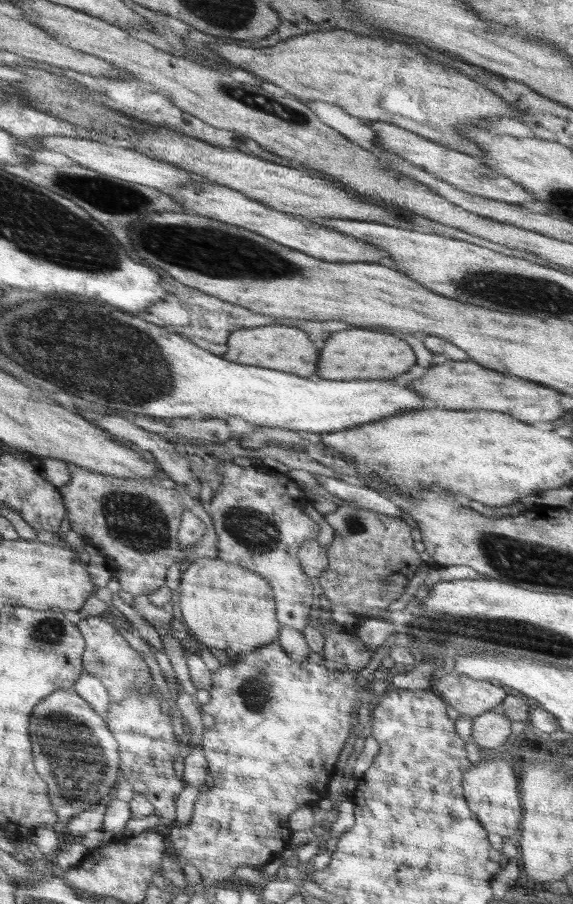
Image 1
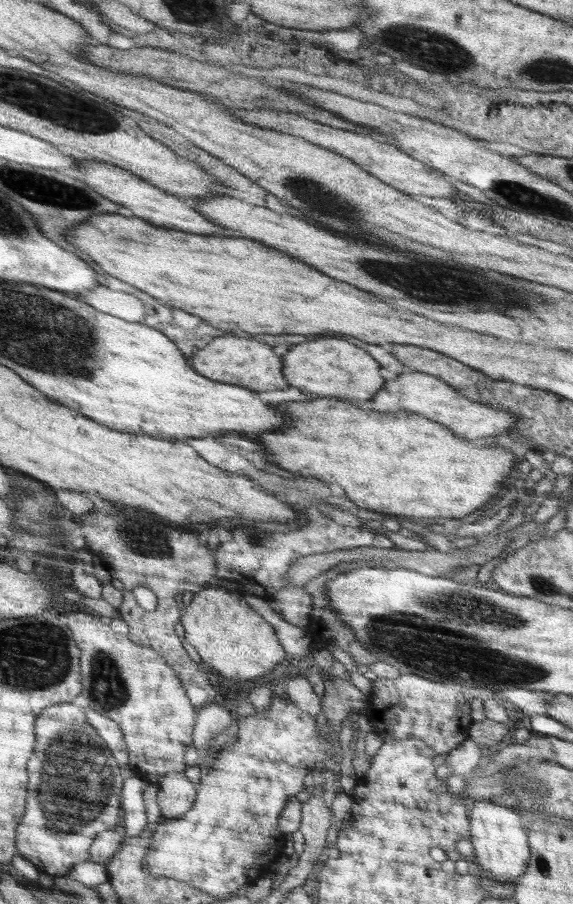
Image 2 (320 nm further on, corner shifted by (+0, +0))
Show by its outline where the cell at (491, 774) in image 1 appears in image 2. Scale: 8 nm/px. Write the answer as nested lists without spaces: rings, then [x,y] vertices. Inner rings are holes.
[[[486,800],[474,802],[471,812],[471,843],[473,844],[473,861],[480,865],[489,877],[499,884],[515,883],[527,871],[528,838],[520,824],[520,818],[506,806],[498,806]]]

